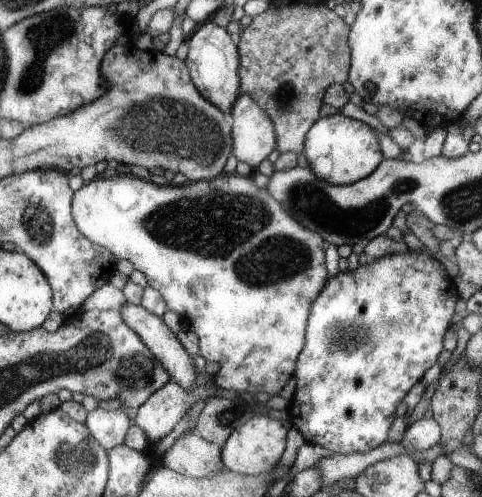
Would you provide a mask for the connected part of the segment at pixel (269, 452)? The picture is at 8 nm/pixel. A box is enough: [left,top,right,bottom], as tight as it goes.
[221,415,286,476]

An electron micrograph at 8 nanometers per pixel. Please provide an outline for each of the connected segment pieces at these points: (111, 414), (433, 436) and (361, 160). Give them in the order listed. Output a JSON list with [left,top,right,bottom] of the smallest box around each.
[[84,408,132,451],[400,418,441,452],[305,114,382,185]]

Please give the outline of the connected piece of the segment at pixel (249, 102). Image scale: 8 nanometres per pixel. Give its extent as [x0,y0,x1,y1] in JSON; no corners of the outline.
[230,93,278,171]

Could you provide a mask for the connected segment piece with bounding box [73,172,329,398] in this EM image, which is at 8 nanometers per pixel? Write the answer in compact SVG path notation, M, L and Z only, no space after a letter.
M236 172L220 174L214 180L190 182L184 186L171 183L165 187L158 186L147 179L138 179L132 174L130 176L118 175L110 180L96 178L89 184L83 184L77 194L74 194L73 207L74 222L77 223L78 230L87 239L90 239L90 242L106 247L106 250L118 258L126 258L132 262L132 266L136 270L146 275L148 285L163 296L168 310L180 314L185 329L198 336L199 355L213 367L212 382L216 387L228 394L244 392L248 398L251 398L260 392L266 392L272 397L282 390L282 386L286 386L286 382L292 378L296 359L304 348L310 306L312 306L312 302L316 301L322 288L326 286L326 280L329 280L325 263L325 248L328 244L318 232L308 230L306 226L302 226L302 222L298 222L297 218L288 214L285 207L282 206L282 202L278 202L270 196L269 190L258 188L252 181L251 175L242 177Z

